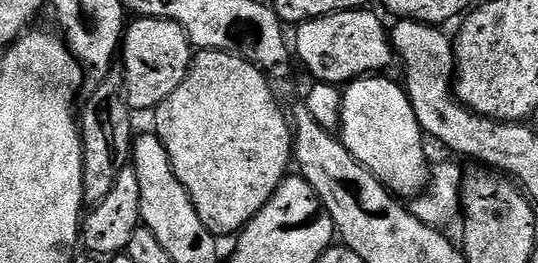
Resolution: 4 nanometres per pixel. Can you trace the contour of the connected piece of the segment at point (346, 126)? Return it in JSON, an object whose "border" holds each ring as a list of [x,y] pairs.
{"border":[[[385,74],[363,76],[344,85],[339,139],[394,197],[416,198],[426,191],[431,179],[431,160],[425,157],[427,137],[415,118],[415,110],[404,87],[387,77]]]}

